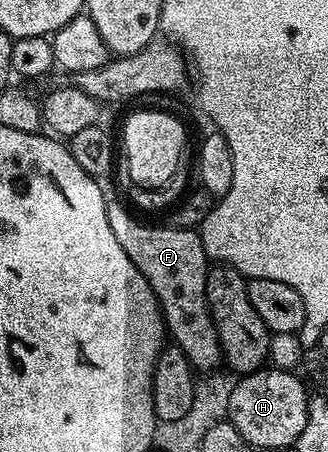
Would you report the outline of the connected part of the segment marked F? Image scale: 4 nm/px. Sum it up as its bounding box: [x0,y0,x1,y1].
[108,201,222,372]

